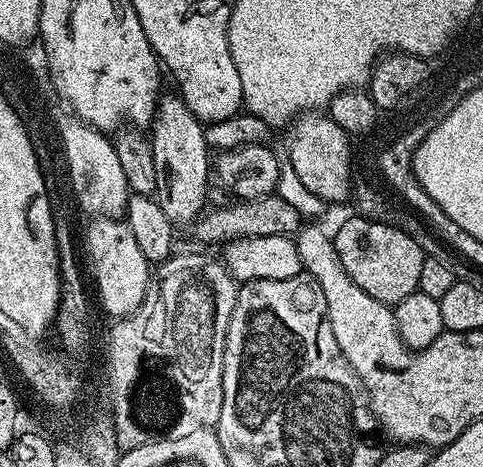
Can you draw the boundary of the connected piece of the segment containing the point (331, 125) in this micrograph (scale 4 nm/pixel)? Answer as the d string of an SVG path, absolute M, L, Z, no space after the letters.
M329 114L302 115L292 128L293 133L289 136L289 164L298 182L311 195L329 204L341 204L348 196L350 199L349 179L353 176L353 156L349 153L351 136Z

